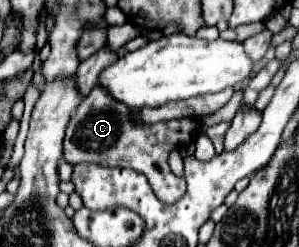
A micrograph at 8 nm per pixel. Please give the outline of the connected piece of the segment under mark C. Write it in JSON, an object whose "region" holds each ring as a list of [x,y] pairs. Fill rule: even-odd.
{"region":[[[94,88],[80,102],[80,106],[74,110],[68,122],[66,138],[64,138],[64,160],[70,164],[92,162],[100,166],[132,168],[150,180],[154,194],[162,202],[172,204],[180,196],[184,196],[186,182],[174,176],[172,170],[168,168],[168,154],[172,152],[172,148],[182,150],[192,138],[196,138],[200,132],[200,124],[194,118],[182,118],[182,120],[158,122],[152,126],[134,126],[130,114],[132,108],[112,100],[108,92]]]}

